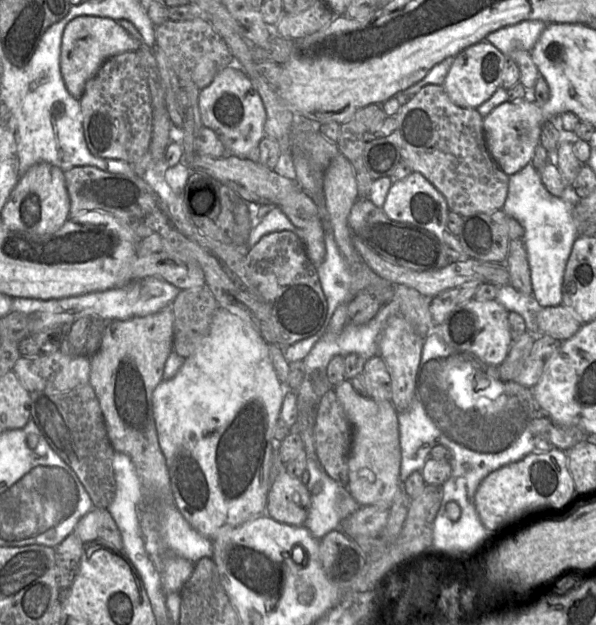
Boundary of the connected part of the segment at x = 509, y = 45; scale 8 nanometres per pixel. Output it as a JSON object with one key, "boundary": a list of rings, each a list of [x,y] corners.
{"boundary":[[[525,20],[501,27],[489,33],[485,40],[508,57],[516,49],[531,51],[547,25],[541,20]]]}

